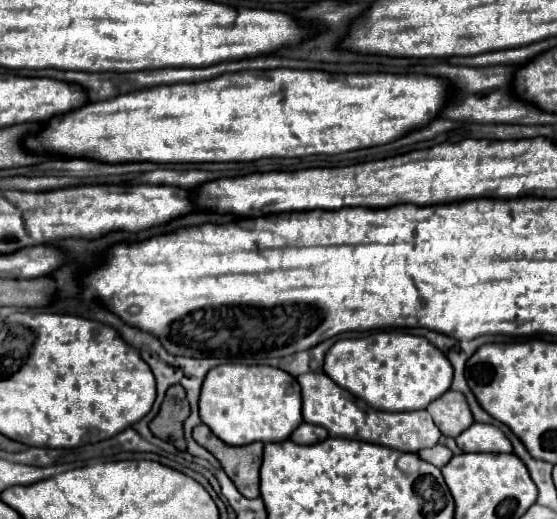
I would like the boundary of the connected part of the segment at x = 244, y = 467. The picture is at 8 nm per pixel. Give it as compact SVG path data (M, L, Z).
M205 424L193 428L193 438L205 450L209 450L223 466L225 474L235 482L237 490L241 490L247 498L257 498L259 492L259 468L263 458L265 444L249 444L249 446L229 446L221 442Z

